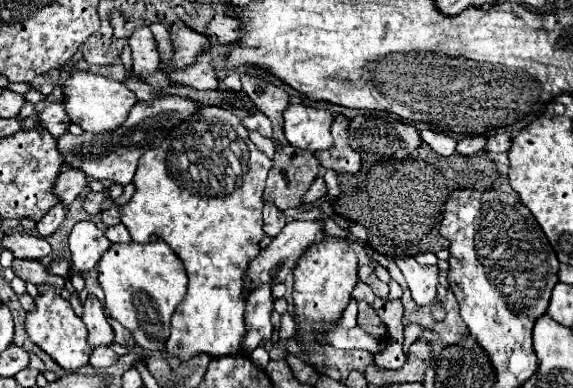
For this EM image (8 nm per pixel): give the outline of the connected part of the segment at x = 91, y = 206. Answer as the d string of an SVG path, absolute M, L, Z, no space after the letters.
M104 189L104 191L100 191L100 193L90 191L90 193L88 193L88 197L86 197L86 201L84 201L84 209L86 209L90 215L100 213L100 211L102 211L102 209L100 209L100 205L102 205L102 201L104 201L108 195L110 195L110 191L108 191L108 189Z

